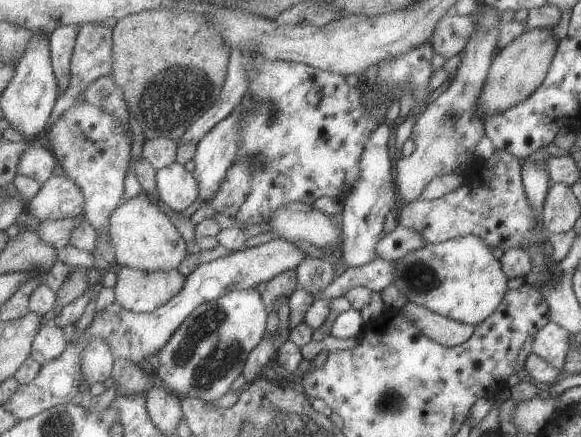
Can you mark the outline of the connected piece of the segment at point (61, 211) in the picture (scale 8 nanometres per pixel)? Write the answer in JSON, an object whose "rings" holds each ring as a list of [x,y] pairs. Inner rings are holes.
{"rings":[[[63,175],[49,178],[39,186],[37,194],[28,202],[26,216],[42,221],[76,219],[83,214],[85,195],[70,177]]]}

